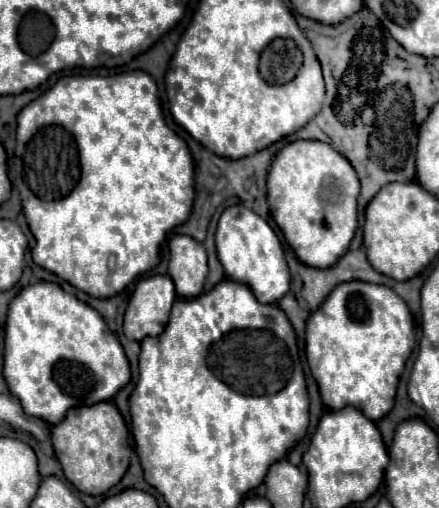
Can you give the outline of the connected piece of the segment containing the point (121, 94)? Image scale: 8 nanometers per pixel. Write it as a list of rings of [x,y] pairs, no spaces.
[[[130,71],[130,73],[112,75],[112,77],[86,75],[86,77],[62,77],[62,79],[58,79],[58,83],[50,91],[46,91],[36,101],[28,103],[18,113],[16,151],[24,161],[24,177],[26,177],[28,189],[32,191],[32,195],[22,195],[22,207],[24,207],[24,215],[26,215],[26,221],[30,225],[30,231],[36,237],[36,247],[32,249],[34,263],[56,273],[58,277],[62,277],[64,281],[68,281],[76,289],[86,291],[92,297],[110,299],[110,297],[122,293],[136,277],[154,269],[160,261],[158,249],[164,243],[170,229],[174,229],[176,225],[184,223],[190,217],[192,201],[194,201],[194,161],[192,161],[192,155],[190,155],[184,139],[180,139],[164,123],[162,109],[156,101],[156,83],[144,71]]]

